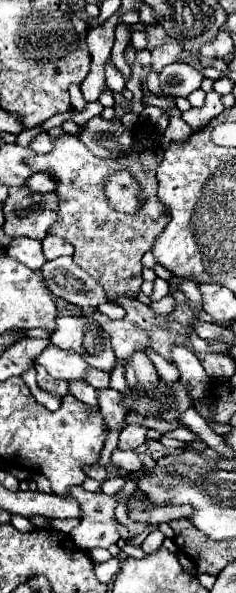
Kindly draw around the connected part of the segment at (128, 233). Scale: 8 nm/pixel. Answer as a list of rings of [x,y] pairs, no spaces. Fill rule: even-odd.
[[[144,118],[132,130],[134,146],[132,152],[124,158],[106,160],[94,156],[85,144],[72,134],[62,134],[54,138],[54,150],[48,154],[36,154],[34,158],[26,160],[32,172],[48,172],[56,180],[56,196],[58,196],[58,218],[50,228],[50,234],[64,238],[76,248],[74,260],[84,268],[92,278],[100,282],[108,300],[114,302],[118,294],[136,296],[142,286],[142,256],[144,252],[152,250],[154,240],[166,228],[166,204],[158,200],[158,180],[156,174],[148,174],[142,170],[140,154],[152,148],[160,148],[160,134],[158,130]],[[120,166],[128,166],[140,184],[144,186],[144,196],[148,202],[144,210],[134,216],[120,214],[108,206],[104,198],[104,178],[112,174],[112,170],[120,170]]]

